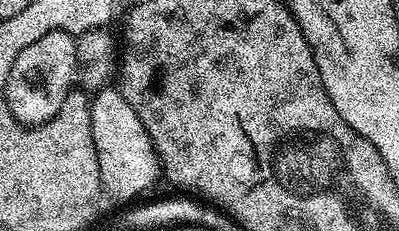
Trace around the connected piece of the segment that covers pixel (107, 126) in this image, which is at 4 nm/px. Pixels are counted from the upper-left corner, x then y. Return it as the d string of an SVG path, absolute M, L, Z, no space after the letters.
M112 85L101 87L91 96L88 112L101 188L116 199L139 200L143 196L140 194L150 190L156 178L161 178L162 168L138 113L130 109L130 101L126 101L126 97L122 97L122 93Z

